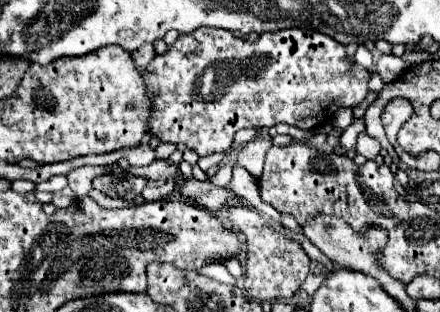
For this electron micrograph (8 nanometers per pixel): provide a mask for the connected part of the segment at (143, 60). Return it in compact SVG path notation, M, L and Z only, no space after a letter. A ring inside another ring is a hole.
M147 44L147 46L141 46L137 52L133 52L131 56L133 56L137 68L143 70L143 66L147 66L157 54L155 54L155 46L153 46L153 44Z

